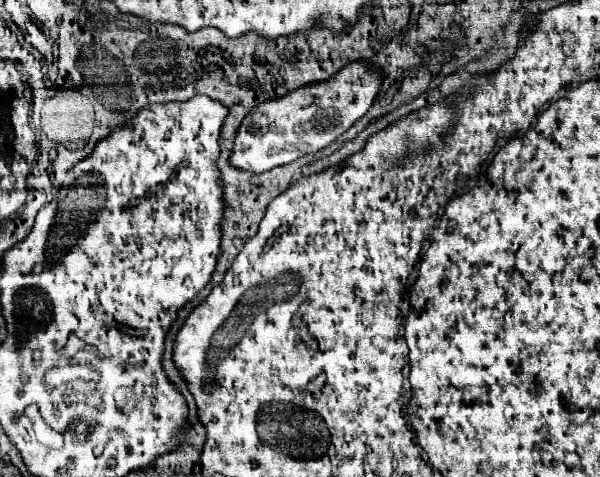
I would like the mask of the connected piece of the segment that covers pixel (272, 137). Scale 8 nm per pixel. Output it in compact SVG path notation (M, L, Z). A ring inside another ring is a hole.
M355 61L343 67L333 79L325 83L307 85L287 93L287 97L257 105L241 121L229 163L237 169L259 175L307 153L321 151L367 113L377 97L379 87L379 69L367 65L365 61Z

